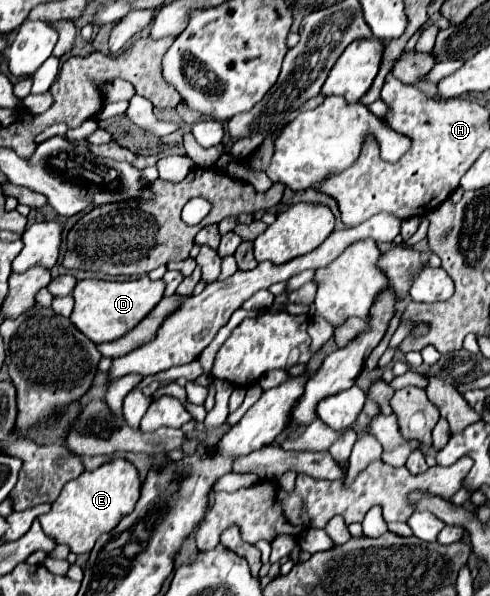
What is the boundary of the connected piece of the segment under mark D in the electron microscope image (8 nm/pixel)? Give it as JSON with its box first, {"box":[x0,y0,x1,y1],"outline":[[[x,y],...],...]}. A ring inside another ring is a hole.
{"box":[71,276,165,344],"outline":[[[149,276],[125,282],[105,282],[89,278],[89,280],[79,280],[73,294],[75,294],[75,308],[71,314],[71,322],[83,334],[87,334],[89,340],[103,344],[125,336],[161,302],[165,294],[165,280],[151,280]]]}

